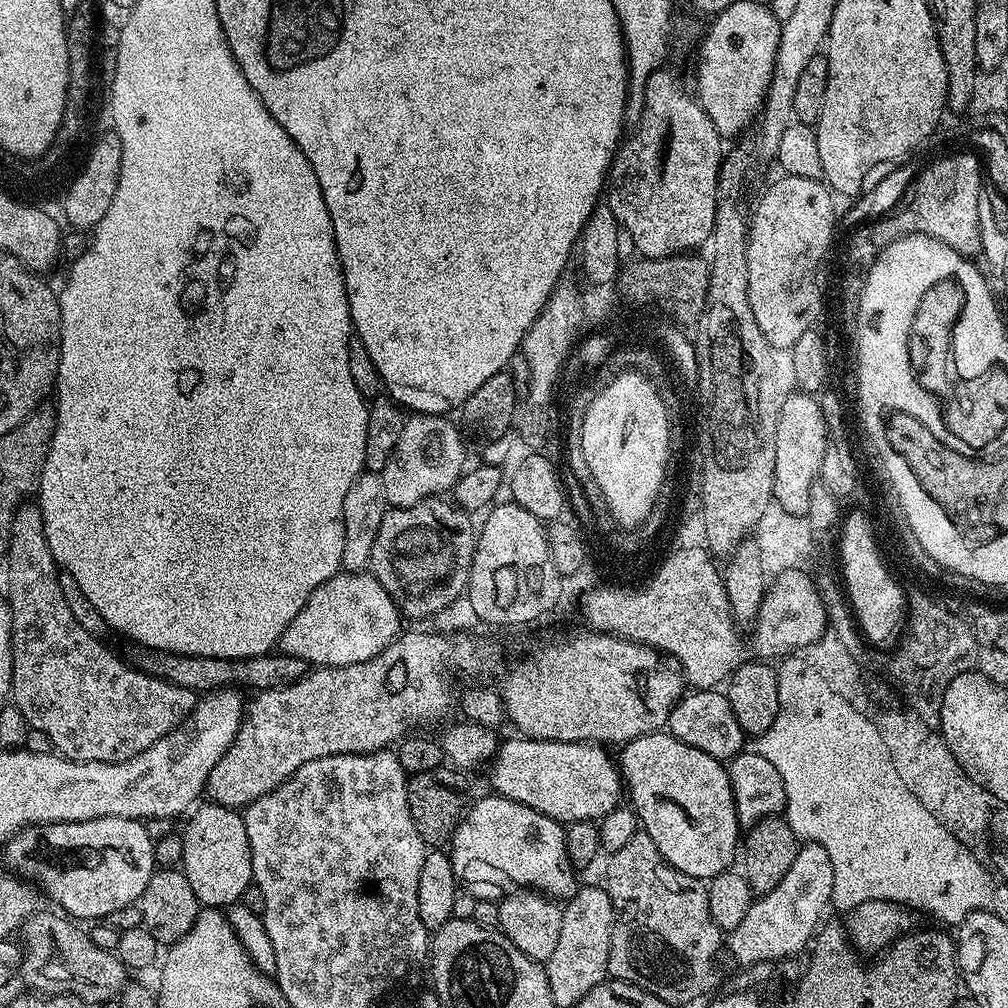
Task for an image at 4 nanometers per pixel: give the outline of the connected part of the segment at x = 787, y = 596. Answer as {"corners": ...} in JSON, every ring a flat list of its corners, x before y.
{"corners":[[804,570,795,574,784,574,764,593,764,604,760,614,754,621,752,632,752,653,756,658,772,658,768,656,787,657,796,654,799,648,811,649,828,627,827,610,823,606,820,592,816,589,816,581]]}

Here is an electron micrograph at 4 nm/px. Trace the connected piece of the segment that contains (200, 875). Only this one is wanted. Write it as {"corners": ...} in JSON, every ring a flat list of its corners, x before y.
{"corners":[[204,803,187,817,188,825,182,831,182,871,201,905,224,910,237,903,247,888,253,887,250,842,239,811,223,808,221,804]]}

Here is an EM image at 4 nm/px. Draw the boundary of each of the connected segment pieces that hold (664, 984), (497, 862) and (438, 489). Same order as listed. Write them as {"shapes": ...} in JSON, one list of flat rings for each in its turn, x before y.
{"shapes":[[[642,830,637,831,636,836,630,838,630,842,626,842,626,846,622,846,622,850,611,853,607,859,608,881,606,881,606,887,610,894,610,902,614,906,614,914,616,915,614,926,612,927,612,941,610,942,609,977,614,980,624,980,626,983,632,983,634,986,656,995,662,1002,670,1003,673,1006,688,1004,691,1000,696,1000,699,996,706,995,711,990,712,983,716,980,716,955,719,954,720,948,722,952,722,933,719,926,714,922,714,918,710,918,708,890,705,881,695,880,690,874,682,874,682,870,670,866,666,862,666,858,662,858,658,846,654,846,652,839]],[[487,795,469,807,452,835,450,855,457,881,464,882,472,864,485,864,513,880,513,885,541,890,550,898,571,896,578,881,567,854,565,825,505,796]],[[412,414,402,426,402,438,394,446,394,454,386,462,382,473,384,489,389,505,393,508,409,508,423,500,451,493,466,471,464,444,460,432,451,424,447,415,421,416]]]}

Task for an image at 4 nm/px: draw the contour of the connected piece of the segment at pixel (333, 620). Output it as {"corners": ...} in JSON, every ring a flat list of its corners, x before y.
{"corners":[[339,571,310,594,306,606,298,610,294,622,286,628,278,645,279,651,285,656,302,658,310,666,326,668,345,668,351,664,361,664,386,649,401,635,404,626,399,608,392,596,371,574]]}

